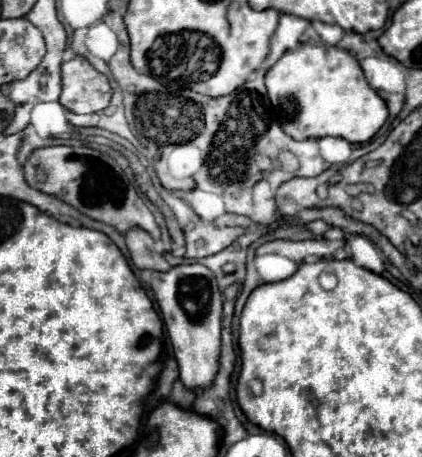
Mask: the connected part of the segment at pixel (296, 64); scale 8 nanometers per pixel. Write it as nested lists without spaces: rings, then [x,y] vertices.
[[[306,42],[296,50],[288,50],[266,72],[266,88],[268,88],[268,98],[276,110],[278,124],[294,140],[338,136],[352,144],[362,144],[362,142],[368,142],[388,118],[388,108],[384,100],[366,84],[364,72],[358,60],[348,50],[342,50],[336,46],[316,46]]]

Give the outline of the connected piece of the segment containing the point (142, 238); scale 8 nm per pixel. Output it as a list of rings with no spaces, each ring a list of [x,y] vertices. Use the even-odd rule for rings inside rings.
[[[132,228],[126,232],[126,244],[132,254],[132,262],[140,270],[158,270],[158,272],[168,272],[172,266],[164,260],[164,256],[154,252],[154,240],[150,238],[148,232],[140,228]]]

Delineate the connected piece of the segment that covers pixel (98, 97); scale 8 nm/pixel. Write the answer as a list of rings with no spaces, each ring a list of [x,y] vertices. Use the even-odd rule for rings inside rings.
[[[82,56],[62,64],[60,104],[74,114],[100,112],[110,104],[112,88],[104,74],[96,72]]]

